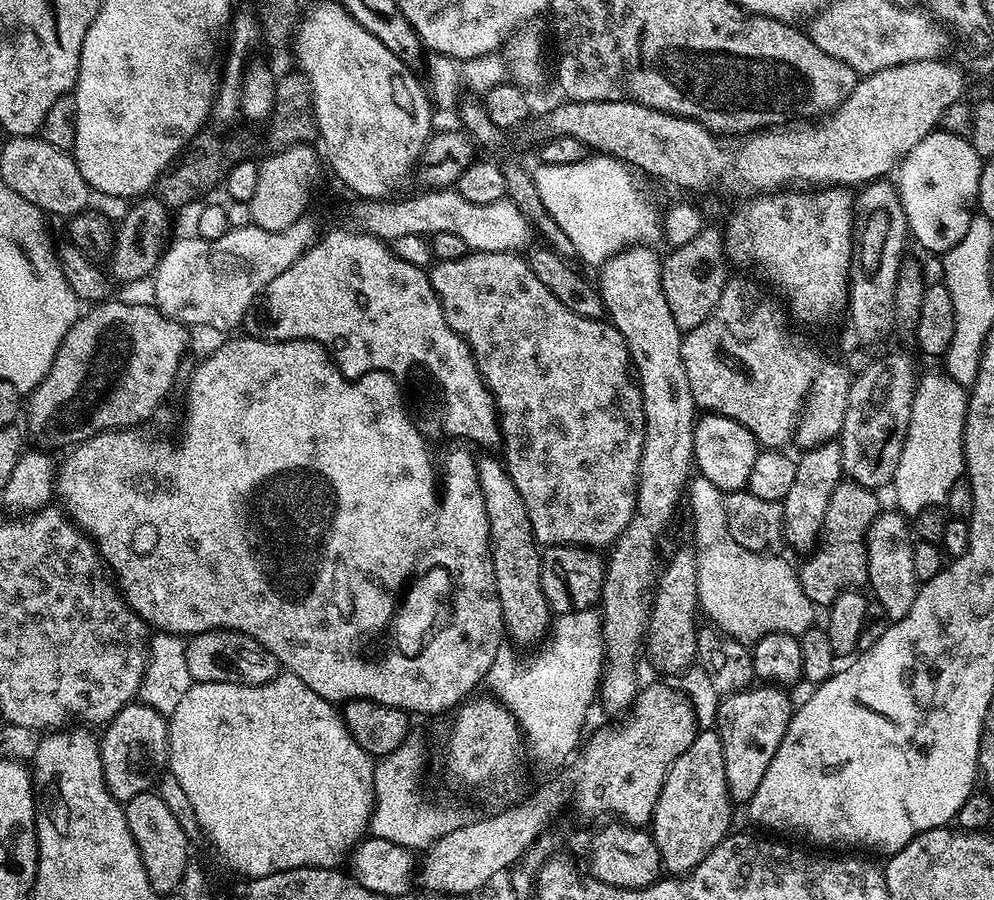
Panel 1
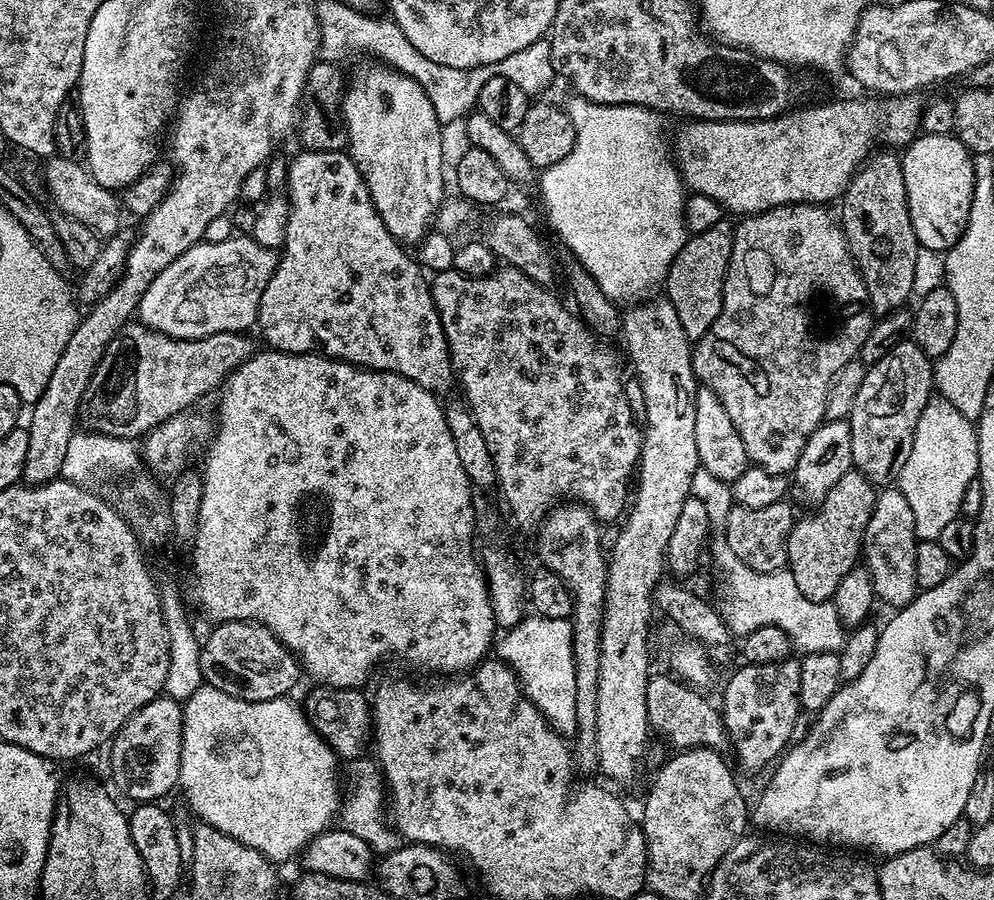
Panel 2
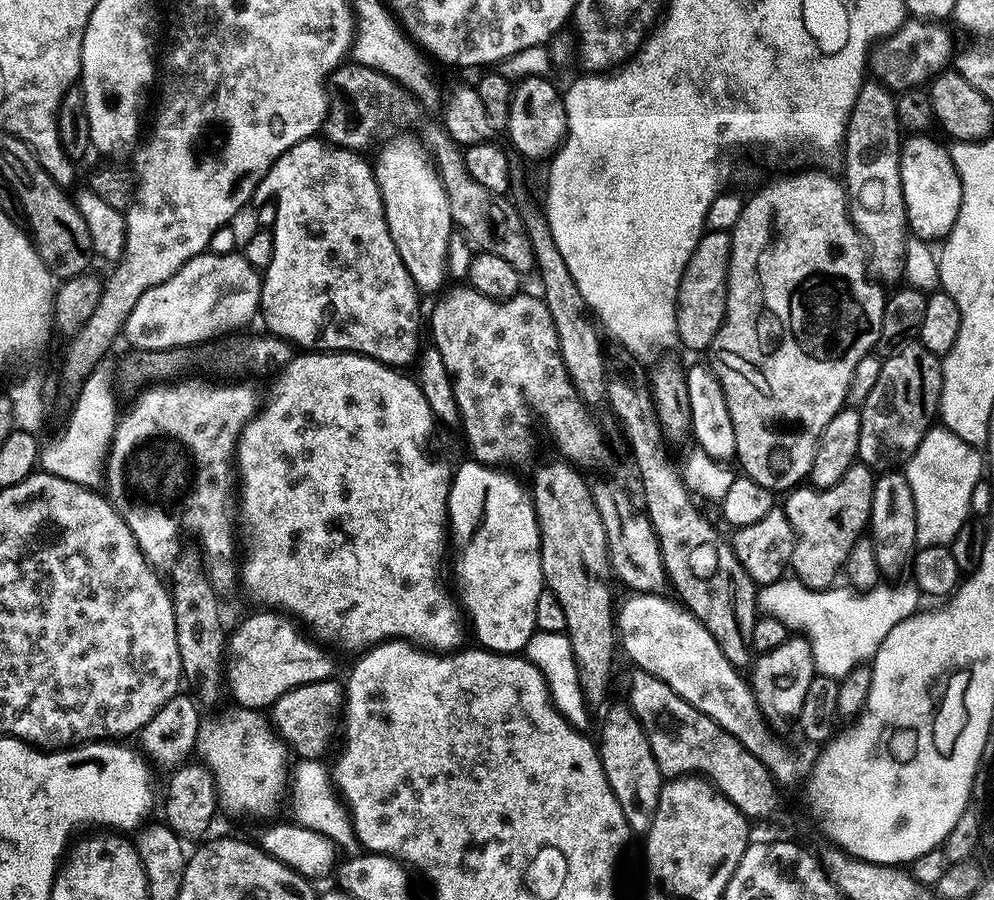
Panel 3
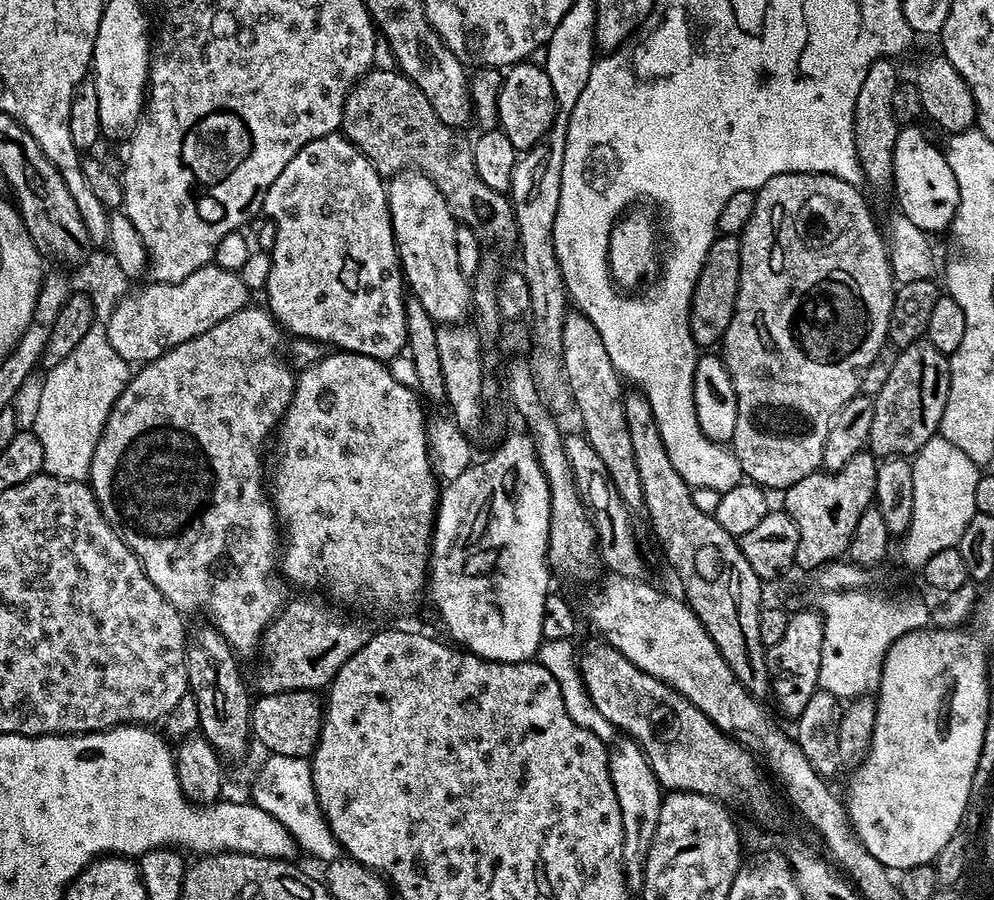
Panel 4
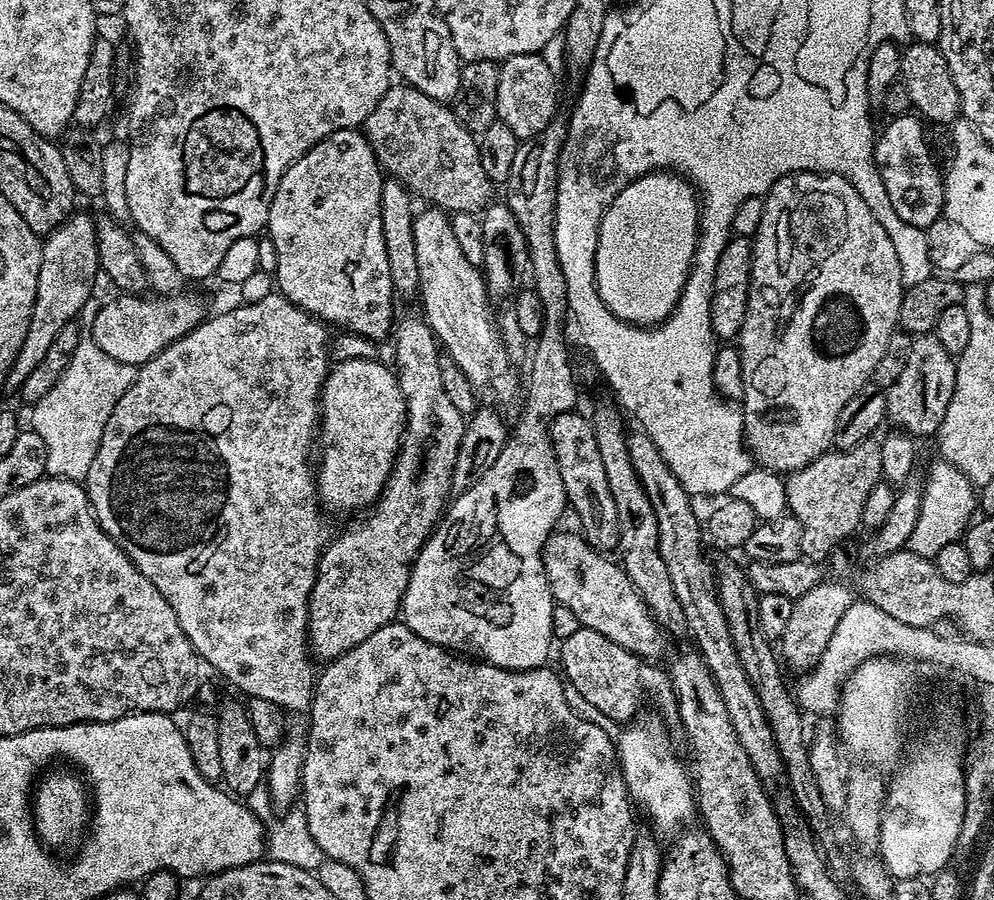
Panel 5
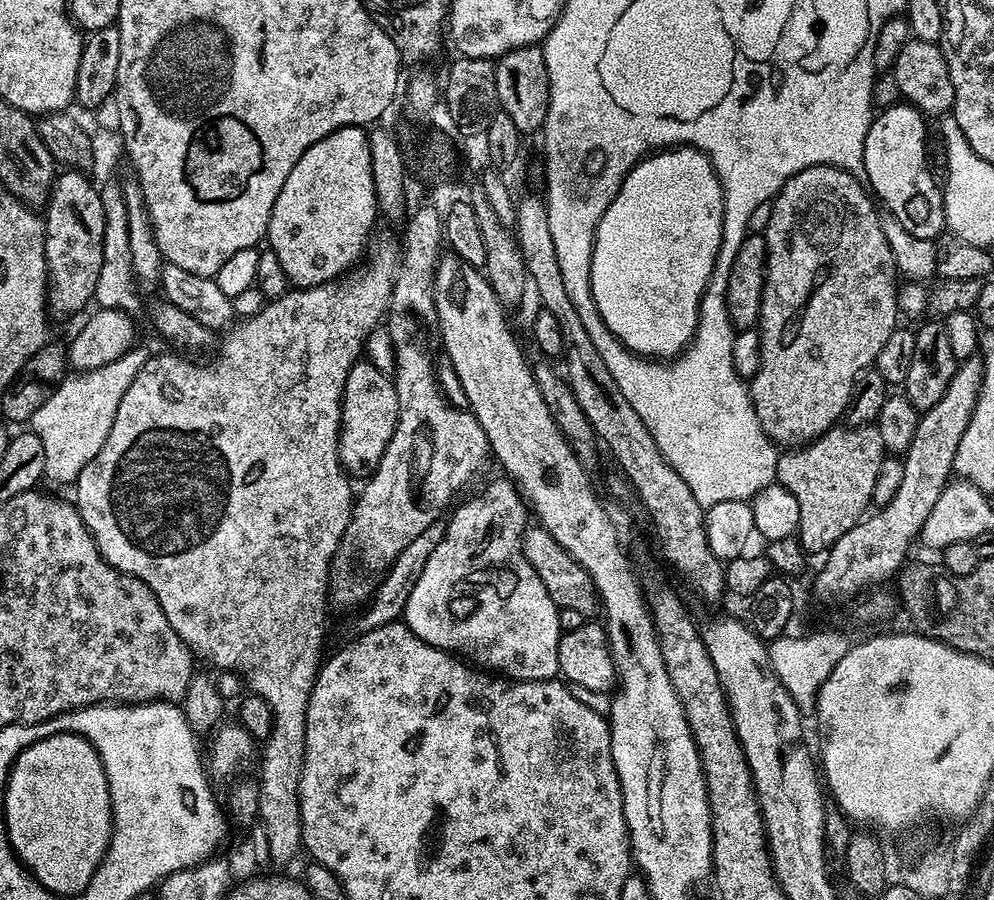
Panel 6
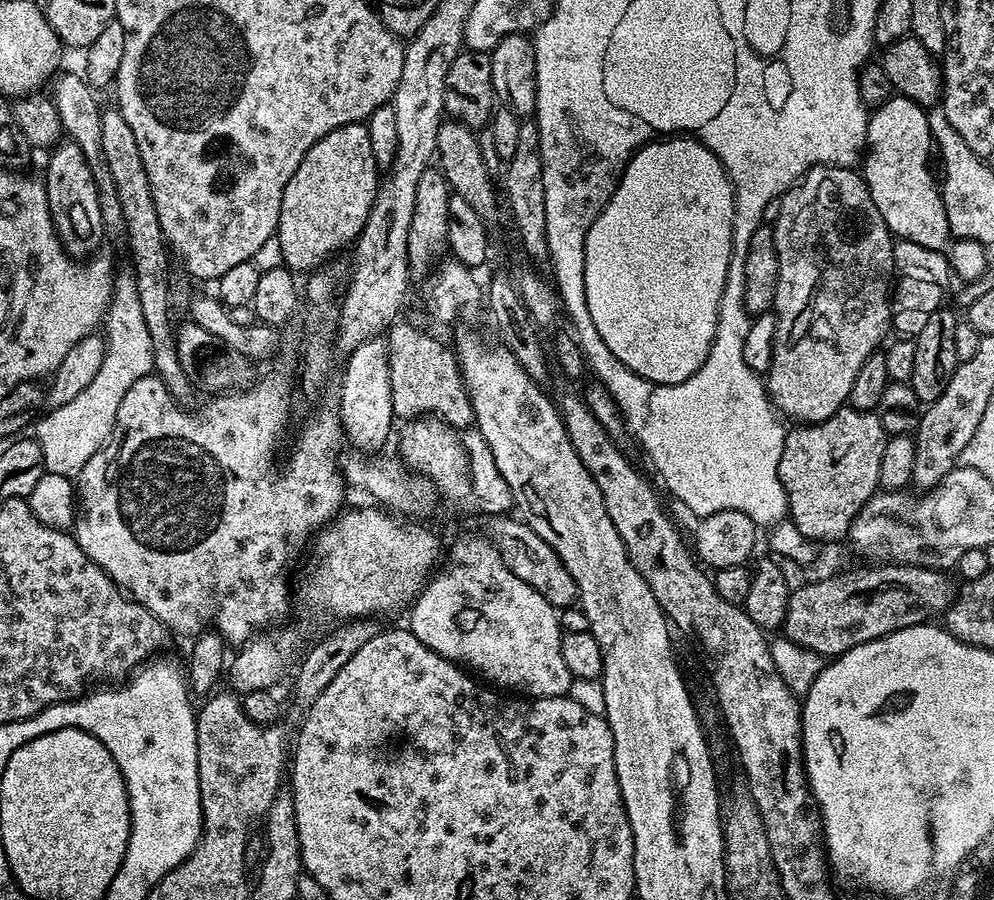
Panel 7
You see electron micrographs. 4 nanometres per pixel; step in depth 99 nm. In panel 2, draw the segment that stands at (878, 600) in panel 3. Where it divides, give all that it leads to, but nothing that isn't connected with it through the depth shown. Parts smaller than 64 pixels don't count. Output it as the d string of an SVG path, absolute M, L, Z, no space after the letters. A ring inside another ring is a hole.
M724 538L713 539L710 554L720 571L720 580L724 585L720 588L720 596L724 599L722 612L728 621L729 628L737 637L743 638L758 626L778 626L790 634L793 645L801 653L834 652L839 653L844 645L846 629L838 618L836 605L832 602L815 604L794 582L791 572L760 573L752 569L746 562L740 561Z

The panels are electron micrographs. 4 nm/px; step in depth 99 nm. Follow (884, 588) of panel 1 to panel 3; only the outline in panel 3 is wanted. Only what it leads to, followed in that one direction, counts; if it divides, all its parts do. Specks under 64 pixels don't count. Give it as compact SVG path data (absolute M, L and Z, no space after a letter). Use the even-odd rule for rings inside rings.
M889 470L875 477L874 498L872 499L872 518L870 539L874 546L874 558L878 558L881 577L900 576L909 571L912 557L916 554L915 542L915 504L910 482L900 470Z

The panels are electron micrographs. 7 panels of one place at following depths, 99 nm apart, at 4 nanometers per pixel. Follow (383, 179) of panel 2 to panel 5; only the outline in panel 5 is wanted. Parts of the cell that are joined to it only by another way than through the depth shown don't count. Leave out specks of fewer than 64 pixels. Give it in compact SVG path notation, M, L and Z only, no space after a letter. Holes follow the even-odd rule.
M438 207L425 209L425 212L417 211L412 221L420 279L418 304L424 307L422 316L432 328L439 347L466 374L473 389L488 387L502 403L508 404L516 396L516 372L500 340L481 269L471 265L462 254L451 229L451 219Z

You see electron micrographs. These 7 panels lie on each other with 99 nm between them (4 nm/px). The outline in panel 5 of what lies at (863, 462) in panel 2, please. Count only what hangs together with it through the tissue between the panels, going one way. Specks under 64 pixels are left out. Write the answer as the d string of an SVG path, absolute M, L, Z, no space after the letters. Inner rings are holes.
M934 334L917 335L910 346L910 362L906 362L906 370L887 388L887 419L897 424L913 438L920 436L935 437L940 431L940 423L946 414L946 406L950 406L950 398L954 394L954 378L956 362L942 347L942 342Z

